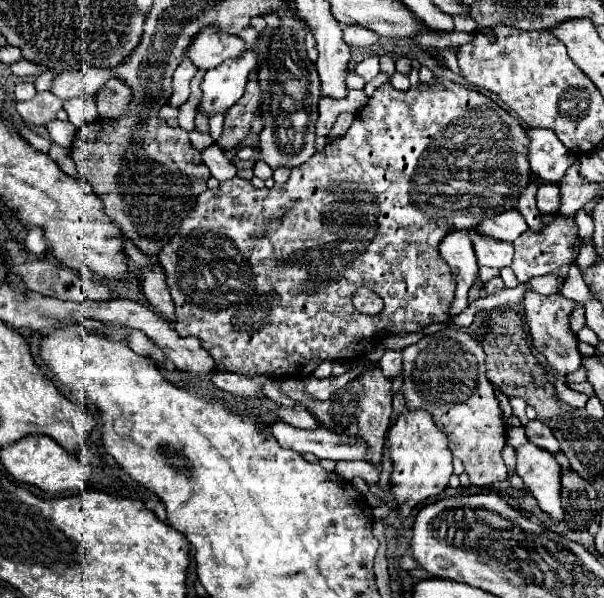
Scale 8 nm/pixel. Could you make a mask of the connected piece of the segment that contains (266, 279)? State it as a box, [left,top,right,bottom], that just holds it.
[158,80,530,378]

